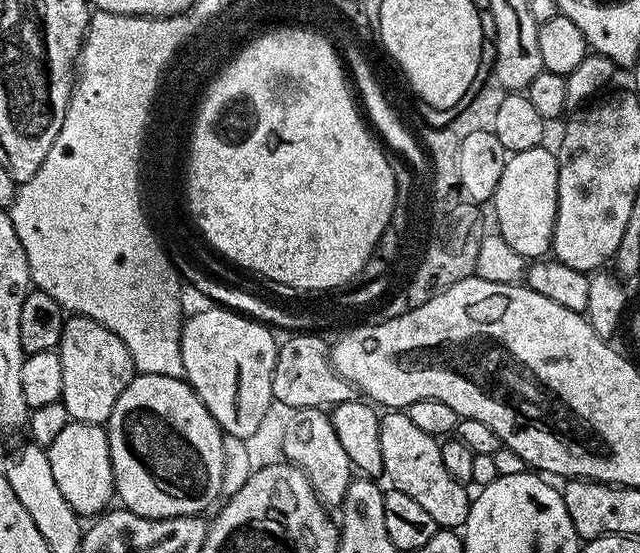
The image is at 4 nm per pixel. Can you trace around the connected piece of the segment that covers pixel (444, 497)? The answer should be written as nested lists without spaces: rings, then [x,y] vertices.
[[[387,410],[379,417],[381,426],[381,460],[383,462],[383,476],[388,480],[390,487],[401,494],[409,494],[413,502],[418,502],[421,507],[433,518],[433,522],[443,530],[459,530],[467,523],[467,515],[471,509],[472,497],[467,496],[468,489],[458,484],[445,468],[441,460],[440,441],[436,437],[425,434],[414,422],[409,422],[406,411]]]

